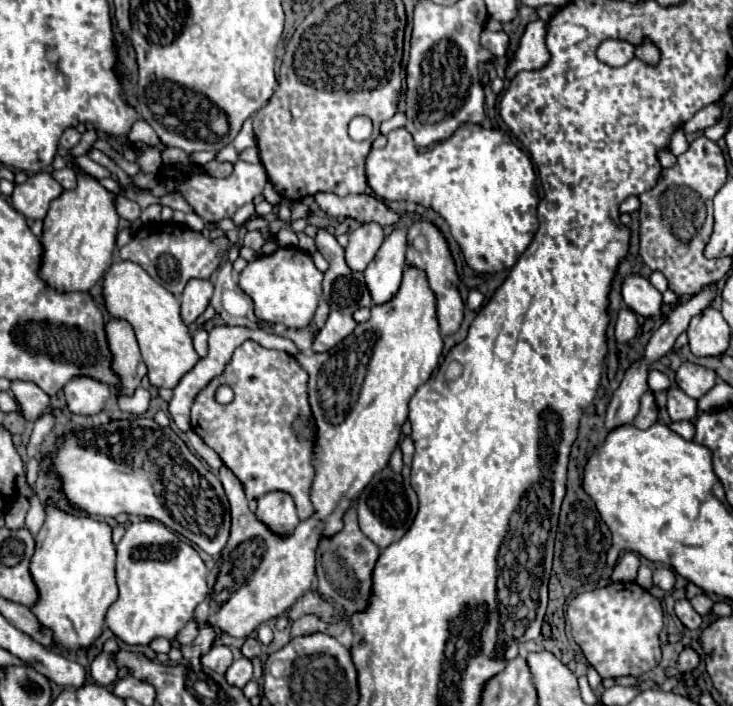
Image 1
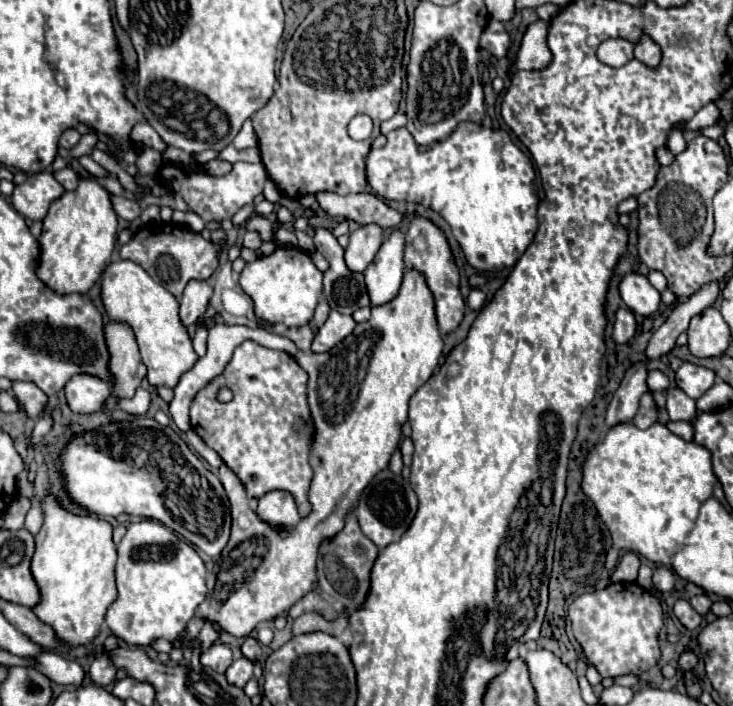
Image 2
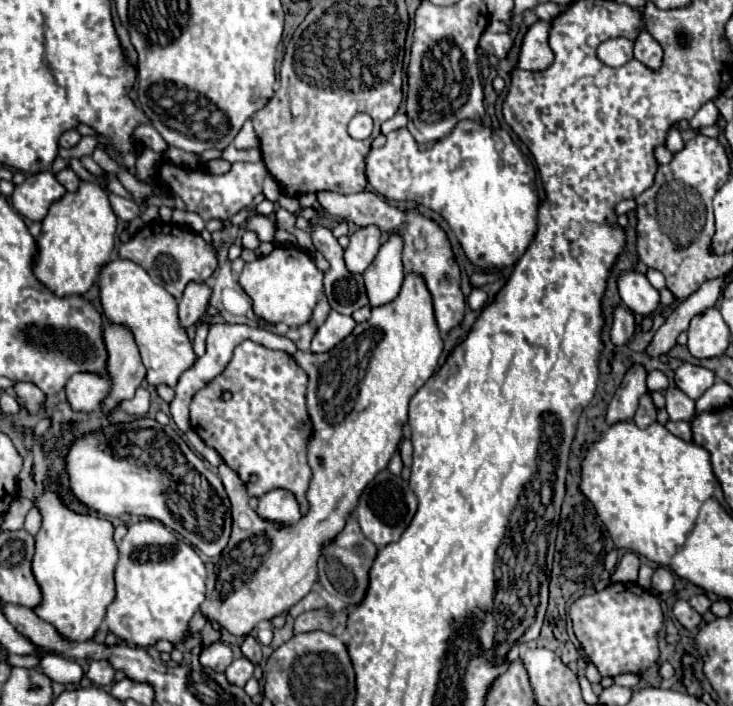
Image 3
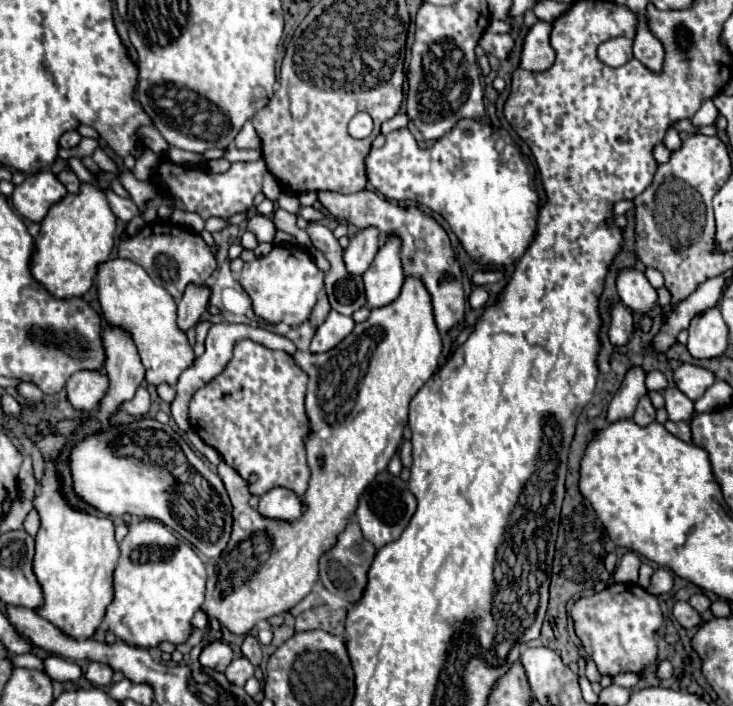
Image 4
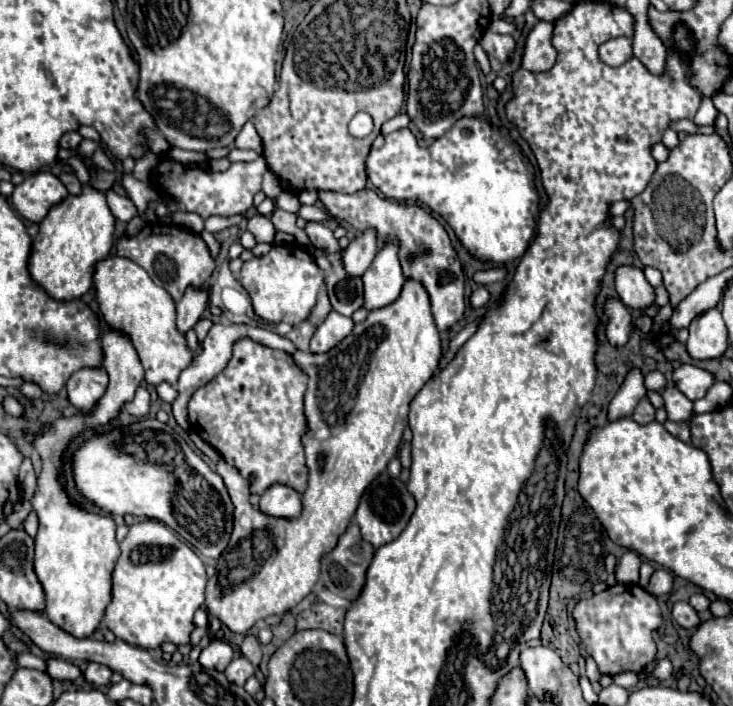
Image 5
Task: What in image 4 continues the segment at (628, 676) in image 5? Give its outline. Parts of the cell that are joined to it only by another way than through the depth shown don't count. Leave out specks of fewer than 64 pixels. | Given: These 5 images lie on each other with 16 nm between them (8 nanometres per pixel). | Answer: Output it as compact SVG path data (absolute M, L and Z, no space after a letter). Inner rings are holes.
M624 672L624 674L618 674L618 676L614 678L614 684L624 686L624 688L634 688L638 682L640 682L638 674L632 674L632 672Z

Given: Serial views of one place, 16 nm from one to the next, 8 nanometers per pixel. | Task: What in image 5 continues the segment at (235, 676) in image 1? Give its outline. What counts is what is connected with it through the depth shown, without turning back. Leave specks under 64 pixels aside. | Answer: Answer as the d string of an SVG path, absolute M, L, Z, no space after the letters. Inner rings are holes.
M240 656L240 658L234 658L234 660L228 664L228 668L224 670L224 674L228 676L228 680L230 680L232 684L244 686L246 680L254 674L254 666L252 666L244 656Z

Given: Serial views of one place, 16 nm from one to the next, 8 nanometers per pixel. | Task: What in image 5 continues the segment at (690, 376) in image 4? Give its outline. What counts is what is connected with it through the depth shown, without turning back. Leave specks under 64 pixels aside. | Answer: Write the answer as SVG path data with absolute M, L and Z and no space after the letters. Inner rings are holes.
M690 364L678 366L674 370L672 378L674 378L676 388L692 402L702 398L710 390L710 386L714 384L714 376L710 372L696 368L696 366L690 366Z

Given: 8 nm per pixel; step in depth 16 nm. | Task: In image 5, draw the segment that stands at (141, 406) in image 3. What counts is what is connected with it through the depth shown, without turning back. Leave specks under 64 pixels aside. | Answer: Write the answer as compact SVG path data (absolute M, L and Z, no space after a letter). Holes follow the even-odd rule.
M140 386L140 388L136 390L134 400L132 400L130 404L126 404L124 408L126 408L132 416L136 416L138 420L142 420L142 418L148 414L148 410L150 410L150 394L148 394L148 390Z

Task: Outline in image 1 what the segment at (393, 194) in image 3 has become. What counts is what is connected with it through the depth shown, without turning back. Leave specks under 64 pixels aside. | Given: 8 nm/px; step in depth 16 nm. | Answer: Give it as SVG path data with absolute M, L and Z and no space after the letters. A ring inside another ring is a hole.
M460 124L450 138L428 150L418 150L406 128L392 130L388 144L368 154L366 176L382 200L408 200L436 210L448 222L468 266L478 274L512 268L538 228L536 174L530 158L480 124Z

